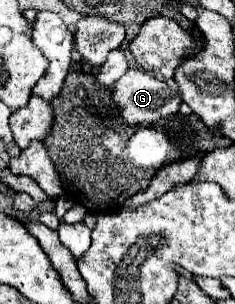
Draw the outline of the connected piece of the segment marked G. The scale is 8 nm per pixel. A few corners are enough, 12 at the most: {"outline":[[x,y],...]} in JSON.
{"outline":[[147,71],[113,87],[127,125],[177,113],[181,95]]}

